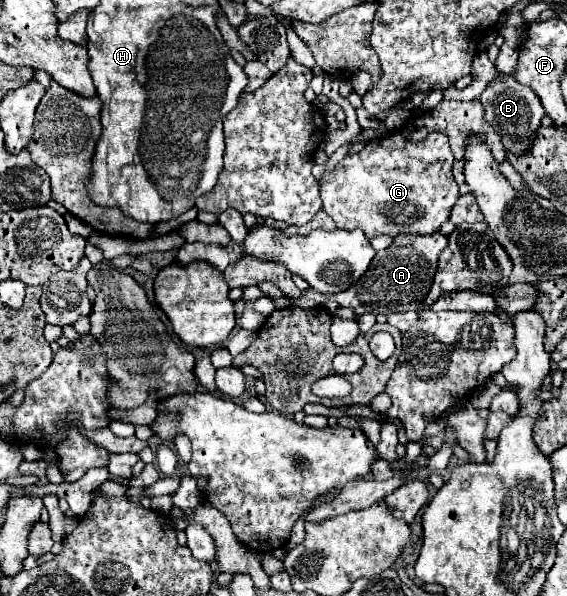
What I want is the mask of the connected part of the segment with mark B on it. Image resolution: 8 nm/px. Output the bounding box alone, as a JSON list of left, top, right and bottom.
[480,76,544,156]

